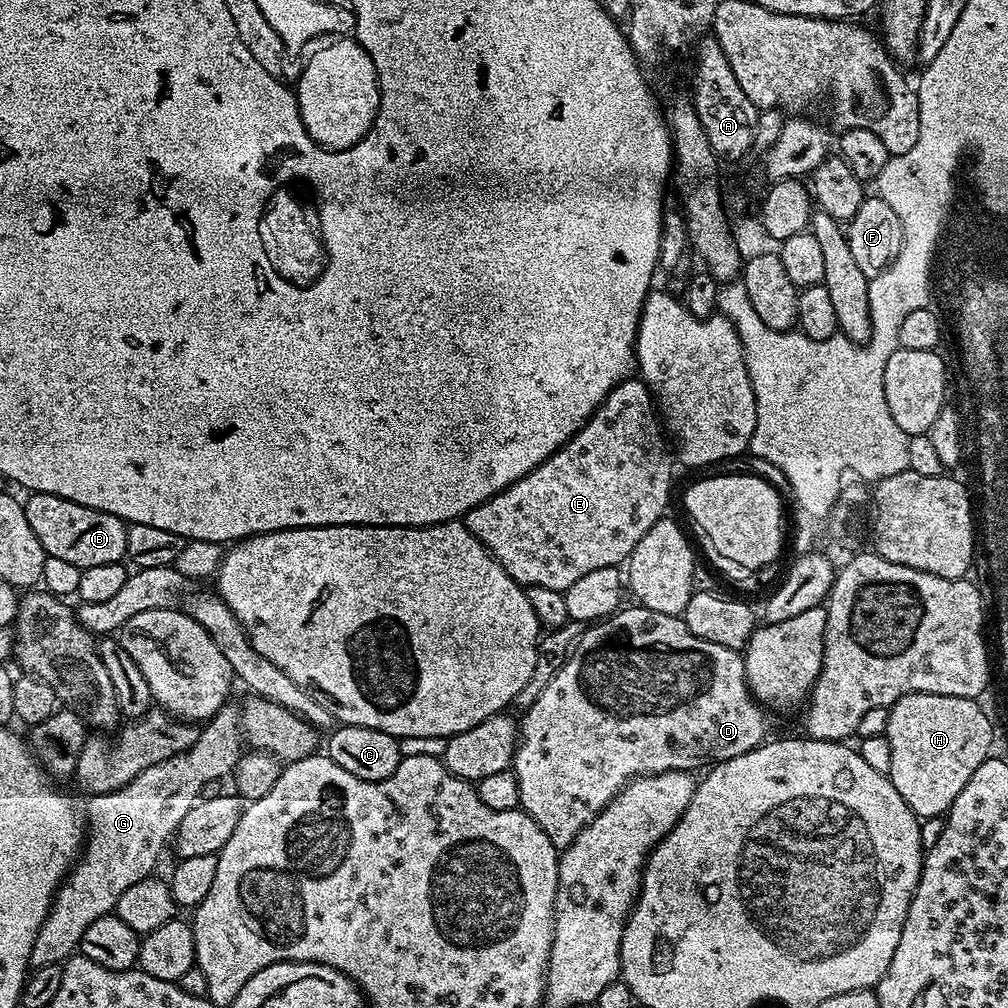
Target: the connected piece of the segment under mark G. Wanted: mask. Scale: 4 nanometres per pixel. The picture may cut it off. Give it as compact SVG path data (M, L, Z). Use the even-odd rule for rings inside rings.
M227 702L222 705L216 714L212 716L212 719L207 721L199 729L198 735L193 739L192 745L188 747L187 752L178 754L177 756L171 756L170 758L163 760L162 762L150 766L146 770L142 770L142 774L135 776L124 788L118 789L116 792L111 792L105 796L89 795L88 799L88 812L86 808L86 839L82 845L82 851L75 864L72 865L67 876L64 877L64 883L61 884L60 889L56 891L56 896L52 899L52 908L48 912L46 922L42 922L42 930L38 930L38 938L34 938L34 950L30 950L30 965L32 968L41 968L47 964L60 964L73 955L80 947L80 939L82 934L86 934L86 926L90 926L90 922L98 922L98 918L115 913L116 903L118 898L122 898L122 894L126 894L126 890L130 890L130 886L134 886L134 882L142 882L149 879L153 875L152 872L156 868L156 863L160 860L160 855L164 852L164 847L169 847L170 841L176 835L176 828L182 822L182 818L186 818L186 814L190 814L190 810L195 808L198 801L201 799L204 784L212 784L219 776L224 778L231 777L234 766L240 761L242 755L242 729L240 727L240 714L241 709L236 708L232 702Z

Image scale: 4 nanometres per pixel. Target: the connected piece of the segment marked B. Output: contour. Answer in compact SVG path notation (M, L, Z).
M33 492L23 501L26 522L34 530L38 542L42 542L45 557L62 558L80 568L106 566L110 562L121 563L127 557L126 530L128 524L106 510L94 510L90 506L78 506L58 494Z

